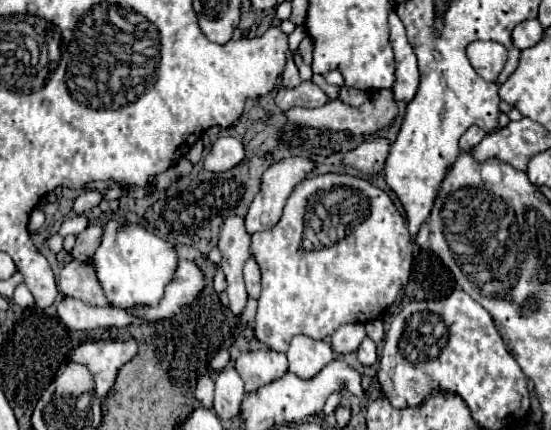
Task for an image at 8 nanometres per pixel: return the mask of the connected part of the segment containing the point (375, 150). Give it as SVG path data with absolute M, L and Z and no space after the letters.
M374 136L370 140L364 140L358 148L346 152L342 156L342 160L350 168L356 168L358 172L362 172L366 176L378 176L384 172L384 164L386 164L388 154L390 154L388 138Z

